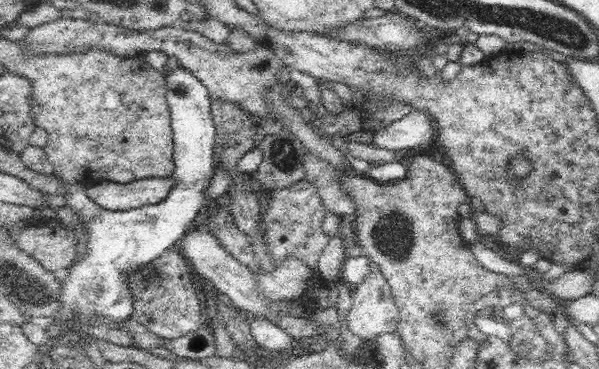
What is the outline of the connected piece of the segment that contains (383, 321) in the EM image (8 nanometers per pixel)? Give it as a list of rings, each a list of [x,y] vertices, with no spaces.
[[[371,262],[368,275],[360,284],[354,287],[352,307],[346,315],[349,330],[361,340],[375,339],[384,332],[394,332],[399,322],[399,309],[390,291],[388,280],[382,274],[380,267]]]

